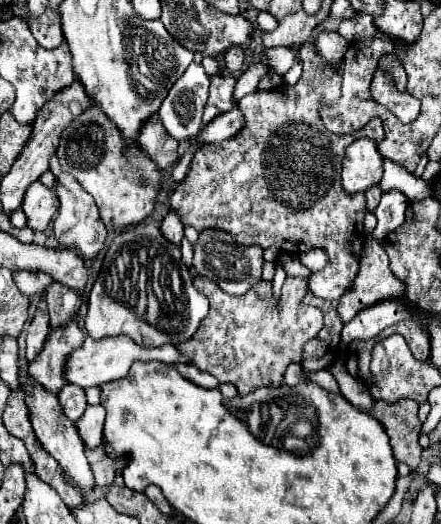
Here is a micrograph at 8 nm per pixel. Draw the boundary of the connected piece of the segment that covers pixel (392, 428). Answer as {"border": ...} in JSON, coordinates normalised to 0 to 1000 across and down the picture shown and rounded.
{"border":[[[857,761],[848,765],[848,777],[834,784],[834,792],[871,811],[898,880],[916,880],[930,895],[943,895],[957,868],[957,853],[948,849],[957,815],[948,803],[948,769],[934,761],[912,761],[898,769]]]}

